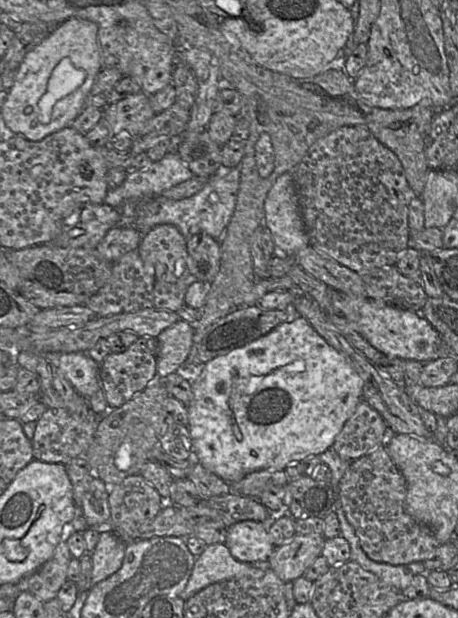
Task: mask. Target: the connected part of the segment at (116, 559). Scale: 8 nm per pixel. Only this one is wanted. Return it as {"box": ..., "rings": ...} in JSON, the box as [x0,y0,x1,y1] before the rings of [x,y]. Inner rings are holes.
{"box":[91,527,126,584],"rings":[[[108,527],[102,528],[99,541],[91,553],[91,584],[105,580],[116,573],[123,562],[126,544]]]}

